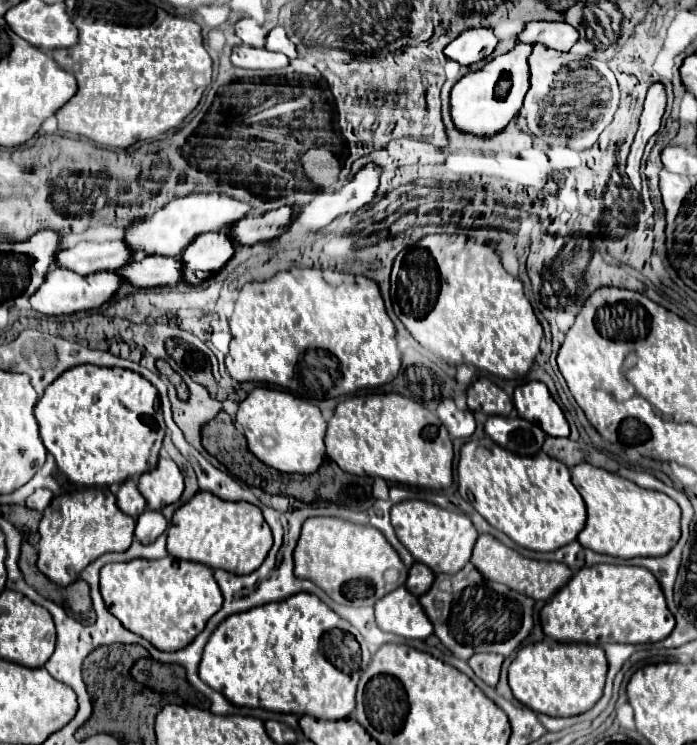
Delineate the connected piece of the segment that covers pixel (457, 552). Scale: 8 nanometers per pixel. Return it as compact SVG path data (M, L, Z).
M411 499L393 505L391 509L391 525L395 527L397 539L411 551L415 561L425 563L433 569L433 573L457 573L463 565L469 563L473 545L479 537L475 525L467 515L451 513L433 503Z

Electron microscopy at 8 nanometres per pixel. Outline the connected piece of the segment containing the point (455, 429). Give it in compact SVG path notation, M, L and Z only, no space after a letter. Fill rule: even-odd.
M445 399L437 407L437 417L443 421L451 437L471 437L475 431L475 419L469 409L457 409L453 399Z

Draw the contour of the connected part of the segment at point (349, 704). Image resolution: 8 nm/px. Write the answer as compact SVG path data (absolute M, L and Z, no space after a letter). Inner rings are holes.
M295 593L283 601L275 601L275 603L267 603L243 613L235 613L231 617L227 617L209 637L201 663L199 663L199 677L211 685L213 689L217 689L219 693L223 693L233 705L239 707L261 707L261 709L269 709L269 711L277 711L277 713L293 713L293 715L311 715L315 719L345 719L353 709L355 709L355 687L359 683L359 677L363 673L363 635L359 633L359 629L355 629L347 619L339 617L333 609L329 609L317 595L313 593Z

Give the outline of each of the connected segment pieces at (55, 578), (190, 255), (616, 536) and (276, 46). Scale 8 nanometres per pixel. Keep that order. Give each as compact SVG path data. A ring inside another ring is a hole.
M85 487L63 493L43 511L39 523L39 563L37 567L57 585L71 585L79 573L99 555L127 551L133 541L135 519L119 511L115 495L107 487Z
M203 233L203 237L195 237L179 255L179 261L183 261L183 281L195 283L193 269L201 269L207 275L219 271L233 257L235 247L225 233Z
M581 463L571 469L571 481L587 505L587 523L577 541L593 549L621 559L665 555L679 539L679 505L661 491L643 489L629 479L609 473L591 463Z
M277 25L277 27L273 27L273 29L269 31L265 47L267 47L269 51L279 51L279 53L285 53L289 59L295 59L295 57L297 57L295 45L289 41L289 37L287 37L287 33L285 33L285 29L283 29L281 25Z

